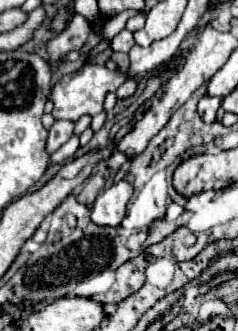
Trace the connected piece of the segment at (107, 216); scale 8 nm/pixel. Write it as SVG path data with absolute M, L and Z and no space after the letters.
M119 180L111 188L103 190L91 210L91 220L99 226L119 226L125 218L127 200L133 194L133 186L127 180Z

